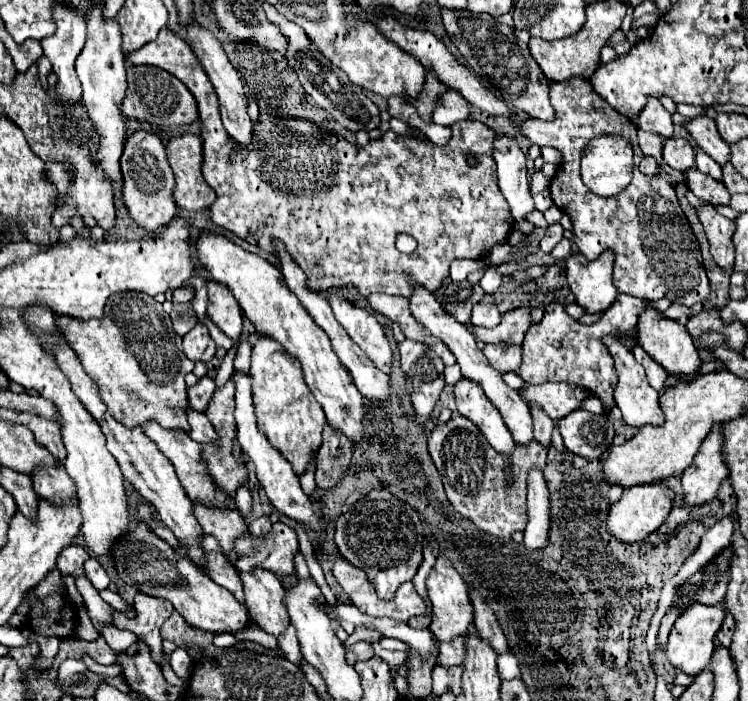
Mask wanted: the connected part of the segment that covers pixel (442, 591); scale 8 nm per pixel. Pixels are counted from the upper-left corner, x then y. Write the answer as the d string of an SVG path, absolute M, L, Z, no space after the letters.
M444 556L436 558L436 564L426 580L426 588L428 588L428 596L432 600L432 606L434 606L434 616L432 616L432 624L430 624L434 636L440 642L452 642L452 638L468 632L468 626L474 624L474 606L468 596L468 586L464 584L460 574L452 568L452 564Z

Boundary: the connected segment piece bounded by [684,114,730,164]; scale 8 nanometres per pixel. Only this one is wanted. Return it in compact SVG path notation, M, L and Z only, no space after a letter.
M706 114L694 116L694 118L688 118L688 122L684 126L690 132L690 136L696 140L696 144L708 156L712 156L718 164L726 164L728 162L730 148L728 148L728 142L724 142L724 138L720 138L714 118L710 118Z

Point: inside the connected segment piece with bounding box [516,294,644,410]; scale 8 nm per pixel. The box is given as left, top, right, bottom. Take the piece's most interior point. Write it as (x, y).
(557, 349)

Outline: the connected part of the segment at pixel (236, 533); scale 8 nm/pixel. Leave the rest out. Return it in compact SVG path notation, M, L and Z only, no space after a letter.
M196 506L196 518L204 526L204 534L210 534L218 540L220 550L230 554L234 550L236 538L248 534L248 524L236 508L232 510L208 510L208 506Z

